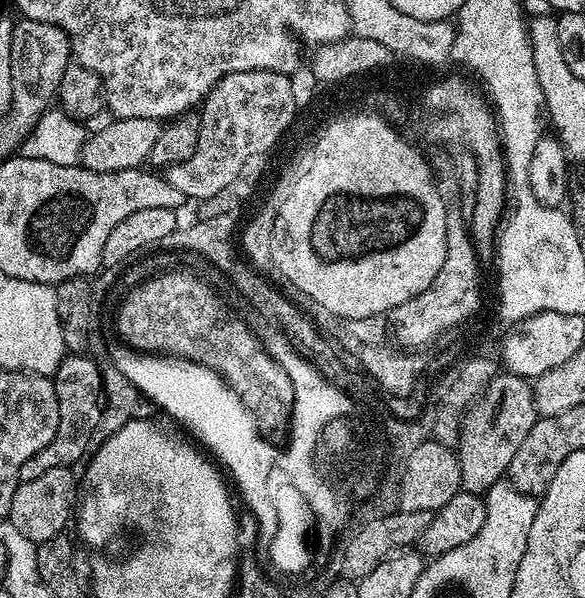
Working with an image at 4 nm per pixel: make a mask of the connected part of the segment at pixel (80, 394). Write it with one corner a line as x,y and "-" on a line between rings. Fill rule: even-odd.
67,355
63,364
56,369
53,378
57,389
57,409
59,410
57,433
53,441
49,441
49,445
41,449
41,453
37,453
29,461
25,461
25,465
21,465
20,483
34,481
36,477
41,477
41,473
49,473
49,469
75,465
75,457
83,451
87,436
90,435
91,428
95,426
95,420
98,419
99,381
95,367
92,367
89,362
73,360

